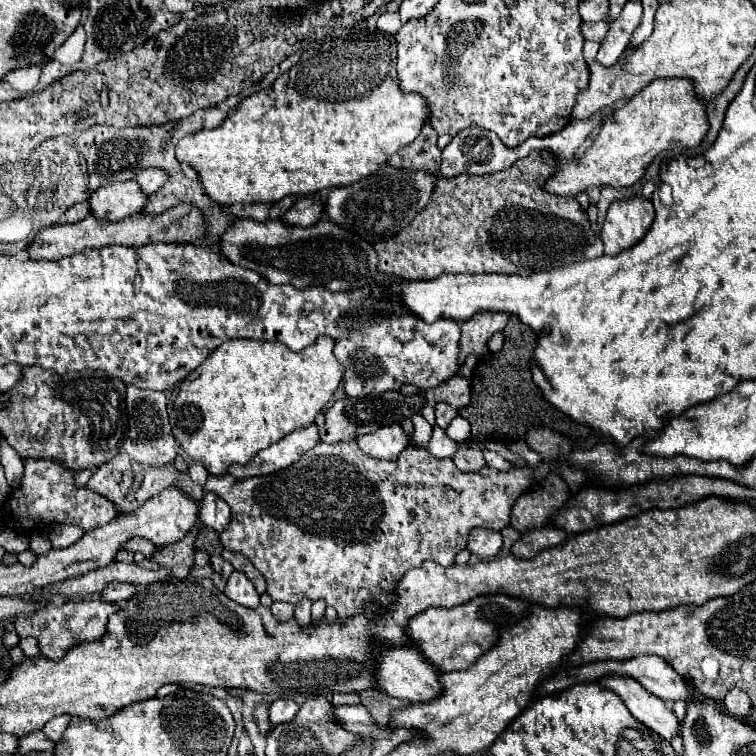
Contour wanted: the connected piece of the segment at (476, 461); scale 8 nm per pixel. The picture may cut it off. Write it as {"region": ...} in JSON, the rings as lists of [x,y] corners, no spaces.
{"region":[[[460,449],[454,457],[454,463],[460,471],[480,471],[486,465],[484,455],[478,449]]]}

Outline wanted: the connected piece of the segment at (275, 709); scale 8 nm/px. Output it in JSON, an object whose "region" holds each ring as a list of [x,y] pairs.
{"region":[[[276,699],[270,707],[270,719],[272,719],[272,725],[278,725],[278,723],[286,723],[290,719],[294,719],[294,715],[298,713],[300,705],[294,701],[294,699]]]}

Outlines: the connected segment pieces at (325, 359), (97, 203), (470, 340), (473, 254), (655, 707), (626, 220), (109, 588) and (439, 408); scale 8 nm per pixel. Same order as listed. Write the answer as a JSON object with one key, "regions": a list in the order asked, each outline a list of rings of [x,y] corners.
{"regions":[[[[328,335],[318,337],[314,345],[298,353],[278,341],[226,341],[182,383],[178,383],[178,393],[170,409],[172,433],[180,441],[182,449],[194,461],[202,463],[210,475],[224,475],[232,463],[246,465],[258,451],[278,443],[296,429],[312,425],[314,417],[336,391],[344,371],[344,365],[334,355],[334,341]]],[[[122,181],[92,191],[88,203],[90,203],[90,213],[96,219],[118,221],[138,213],[144,207],[146,199],[148,197],[140,191],[136,181]]],[[[480,311],[474,315],[474,319],[468,319],[462,325],[462,337],[460,337],[460,353],[458,353],[458,365],[466,361],[466,357],[474,351],[476,355],[484,355],[488,339],[506,327],[510,319],[510,313],[500,311]]],[[[534,151],[526,159],[514,163],[510,171],[440,179],[430,203],[414,221],[396,237],[374,245],[378,253],[378,271],[400,279],[436,279],[442,273],[508,273],[526,277],[550,267],[574,263],[598,235],[574,197],[550,195],[542,189],[544,181],[554,173],[554,167],[556,161],[550,151]]],[[[606,675],[606,679],[598,679],[598,685],[614,691],[640,723],[668,741],[680,733],[680,725],[672,709],[668,709],[662,699],[650,695],[642,685],[638,685],[638,681],[630,679],[628,675]]],[[[632,197],[614,201],[604,219],[600,239],[606,255],[618,255],[646,235],[654,221],[654,207],[650,199]]],[[[112,581],[112,583],[108,583],[108,585],[104,587],[104,591],[100,593],[100,597],[102,597],[104,601],[110,601],[110,603],[116,603],[116,605],[118,605],[118,603],[124,603],[126,597],[130,599],[134,593],[136,593],[136,587],[134,587],[134,585]]],[[[440,401],[440,403],[436,405],[436,425],[438,425],[438,427],[446,429],[446,427],[448,427],[448,423],[450,423],[456,415],[458,415],[458,409],[456,409],[456,407],[452,407],[450,403]]]]}

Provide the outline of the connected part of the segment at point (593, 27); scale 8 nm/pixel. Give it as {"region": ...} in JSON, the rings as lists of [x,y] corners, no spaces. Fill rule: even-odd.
{"region":[[[582,21],[582,35],[584,35],[584,39],[592,39],[592,41],[600,43],[604,39],[606,31],[608,31],[608,27],[606,27],[604,21],[600,21],[600,23],[586,23],[586,21]]]}

